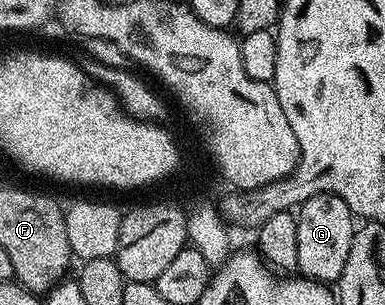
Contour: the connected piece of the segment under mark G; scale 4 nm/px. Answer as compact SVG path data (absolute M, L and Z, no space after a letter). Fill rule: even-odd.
M315 194L300 203L295 211L298 232L298 264L296 270L315 282L336 284L342 276L349 255L351 238L358 227L352 209L333 194Z

